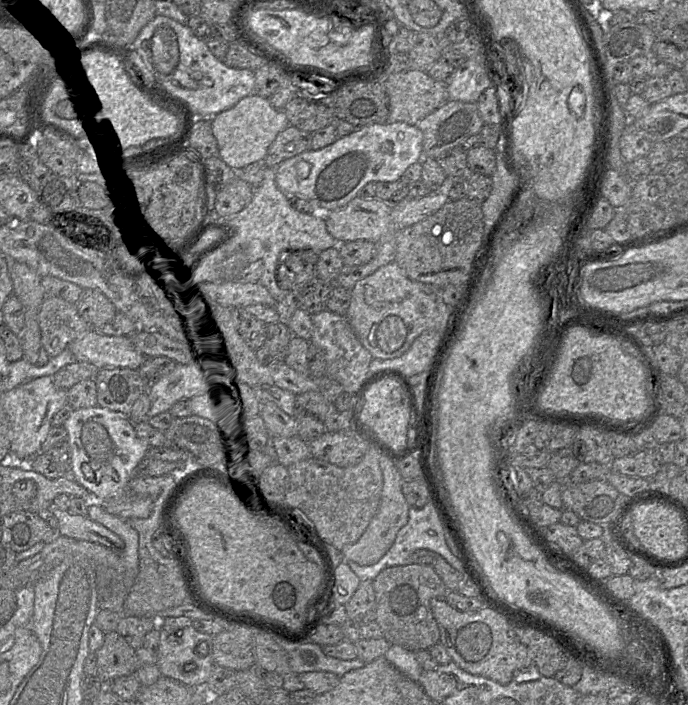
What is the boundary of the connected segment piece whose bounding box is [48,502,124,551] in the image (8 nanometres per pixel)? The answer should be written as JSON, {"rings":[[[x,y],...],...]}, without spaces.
{"rings":[[[54,502],[48,512],[58,519],[58,533],[63,536],[99,543],[117,551],[122,551],[124,548],[124,541],[120,536],[104,525],[91,520],[88,516],[71,514],[61,510],[54,506]]]}

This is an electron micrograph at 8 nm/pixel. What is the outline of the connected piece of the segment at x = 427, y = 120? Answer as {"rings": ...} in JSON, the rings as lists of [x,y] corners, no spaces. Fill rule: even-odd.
{"rings":[[[446,100],[437,109],[415,124],[423,134],[423,158],[438,158],[441,154],[461,145],[468,137],[478,134],[484,122],[477,103]]]}

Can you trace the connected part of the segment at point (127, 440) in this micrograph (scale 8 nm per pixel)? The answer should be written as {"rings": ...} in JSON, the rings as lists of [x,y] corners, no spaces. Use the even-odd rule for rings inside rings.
{"rings":[[[97,405],[74,410],[63,426],[68,433],[72,454],[70,476],[93,494],[93,502],[98,502],[108,513],[122,519],[149,517],[153,508],[152,499],[129,491],[129,482],[136,476],[136,468],[149,449],[148,444],[137,436],[134,423],[120,412]]]}

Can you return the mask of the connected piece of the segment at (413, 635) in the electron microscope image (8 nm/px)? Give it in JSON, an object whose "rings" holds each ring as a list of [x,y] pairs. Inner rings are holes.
{"rings":[[[408,564],[388,567],[373,580],[376,601],[376,622],[384,637],[391,645],[403,647],[412,652],[429,650],[440,641],[440,632],[430,602],[433,598],[445,598],[448,589],[433,565]]]}

